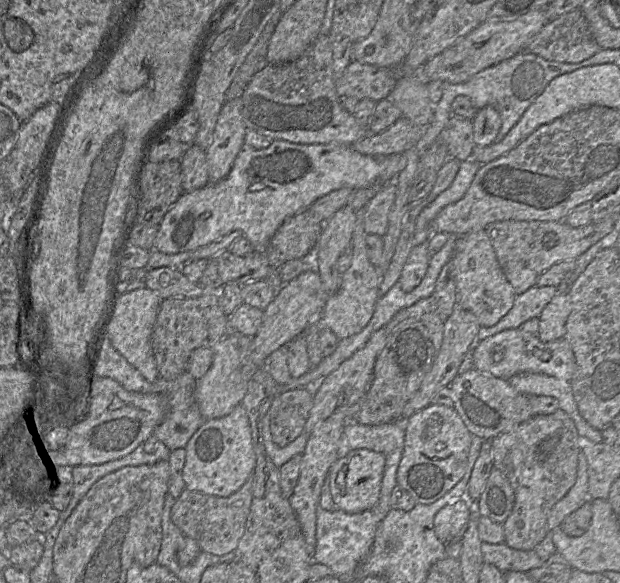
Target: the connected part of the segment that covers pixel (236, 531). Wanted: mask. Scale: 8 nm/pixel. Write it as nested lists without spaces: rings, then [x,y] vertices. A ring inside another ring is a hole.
[[[253,474],[244,485],[228,497],[207,495],[185,488],[170,512],[172,522],[185,537],[194,539],[200,549],[214,555],[234,551],[242,538],[252,503]]]

